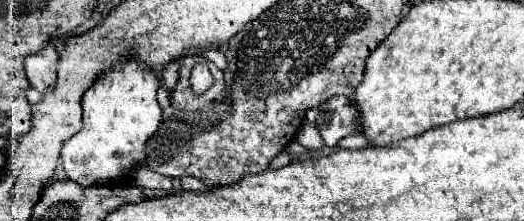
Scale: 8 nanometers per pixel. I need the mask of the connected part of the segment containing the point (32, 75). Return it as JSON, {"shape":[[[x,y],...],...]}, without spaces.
{"shape":[[[50,40],[50,44],[46,44],[40,52],[30,54],[24,60],[24,70],[26,70],[28,82],[40,92],[52,90],[54,82],[56,82],[56,62],[58,62],[56,42]]]}

